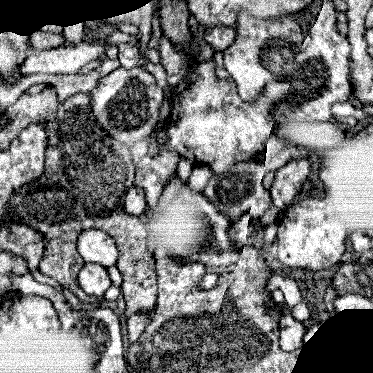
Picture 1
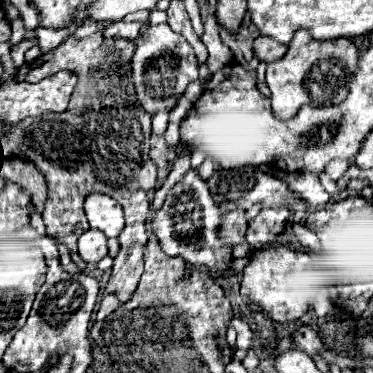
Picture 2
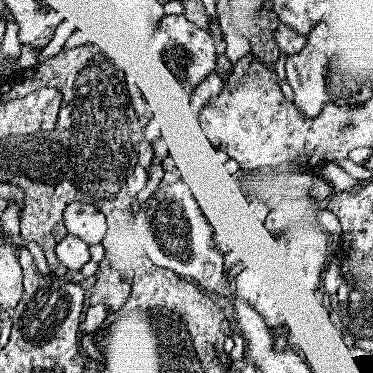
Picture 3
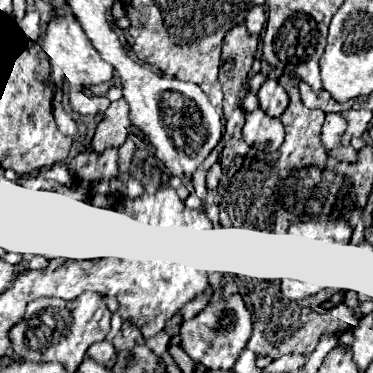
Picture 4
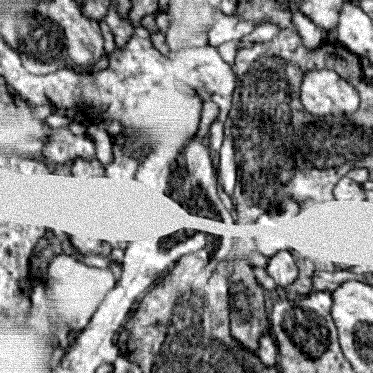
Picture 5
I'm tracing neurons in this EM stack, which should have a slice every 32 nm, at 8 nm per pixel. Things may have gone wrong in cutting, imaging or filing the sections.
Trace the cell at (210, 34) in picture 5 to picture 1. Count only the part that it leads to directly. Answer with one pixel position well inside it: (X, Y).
(68, 60)

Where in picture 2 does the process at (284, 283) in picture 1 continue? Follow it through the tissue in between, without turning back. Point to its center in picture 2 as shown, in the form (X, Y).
(245, 336)

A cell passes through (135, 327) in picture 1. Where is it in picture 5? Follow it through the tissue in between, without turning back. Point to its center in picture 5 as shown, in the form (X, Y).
(267, 355)

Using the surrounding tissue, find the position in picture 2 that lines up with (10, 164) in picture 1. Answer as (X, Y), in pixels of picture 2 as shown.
(35, 96)

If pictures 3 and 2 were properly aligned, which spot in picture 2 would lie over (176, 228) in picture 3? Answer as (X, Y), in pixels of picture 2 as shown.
(191, 215)

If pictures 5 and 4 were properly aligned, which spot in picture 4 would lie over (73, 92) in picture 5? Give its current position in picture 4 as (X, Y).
(79, 277)

